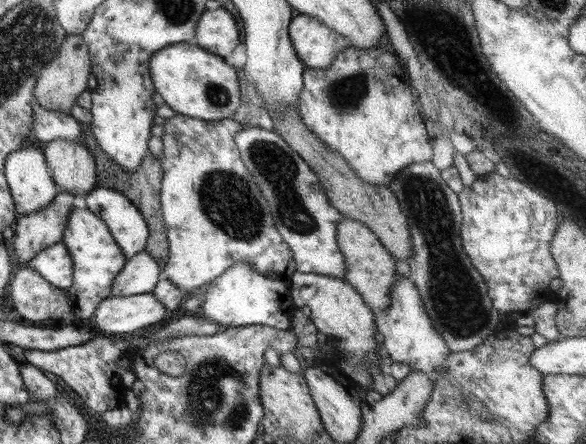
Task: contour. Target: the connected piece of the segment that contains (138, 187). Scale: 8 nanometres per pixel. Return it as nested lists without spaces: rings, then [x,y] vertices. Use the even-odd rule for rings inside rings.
[[[81,123],[82,136],[81,143],[90,150],[95,161],[96,185],[105,188],[112,188],[121,194],[124,194],[138,208],[138,211],[144,215],[147,226],[149,227],[149,238],[146,245],[148,254],[152,255],[158,262],[163,262],[168,256],[167,228],[163,222],[163,216],[160,203],[161,181],[163,178],[163,169],[155,155],[148,154],[144,156],[142,163],[133,172],[127,172],[116,162],[113,162],[96,143],[96,137],[92,135],[92,129],[89,125]]]

